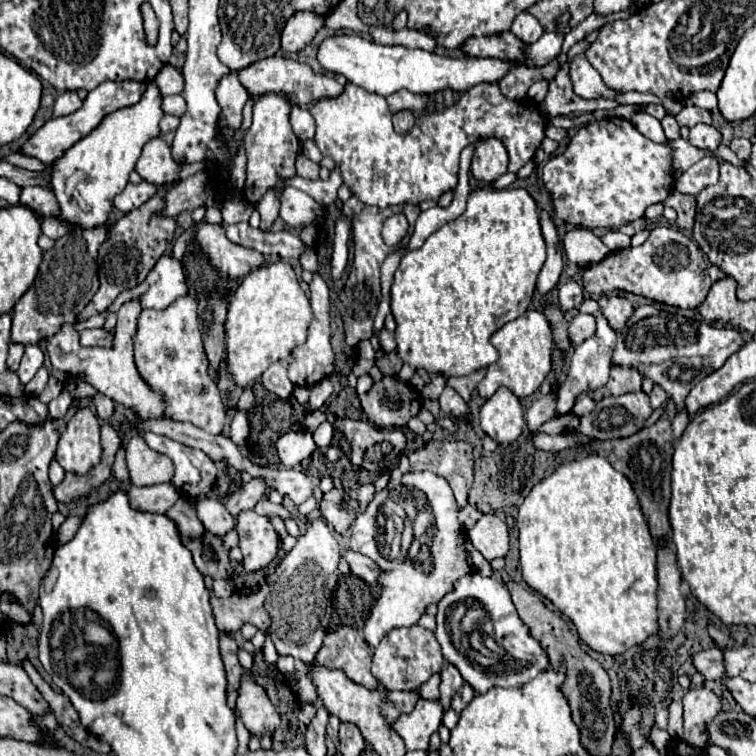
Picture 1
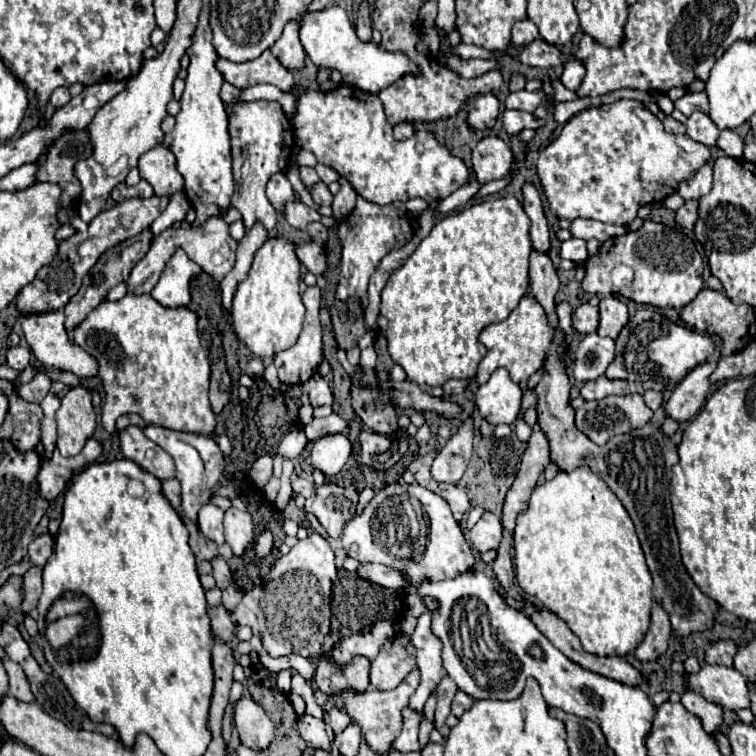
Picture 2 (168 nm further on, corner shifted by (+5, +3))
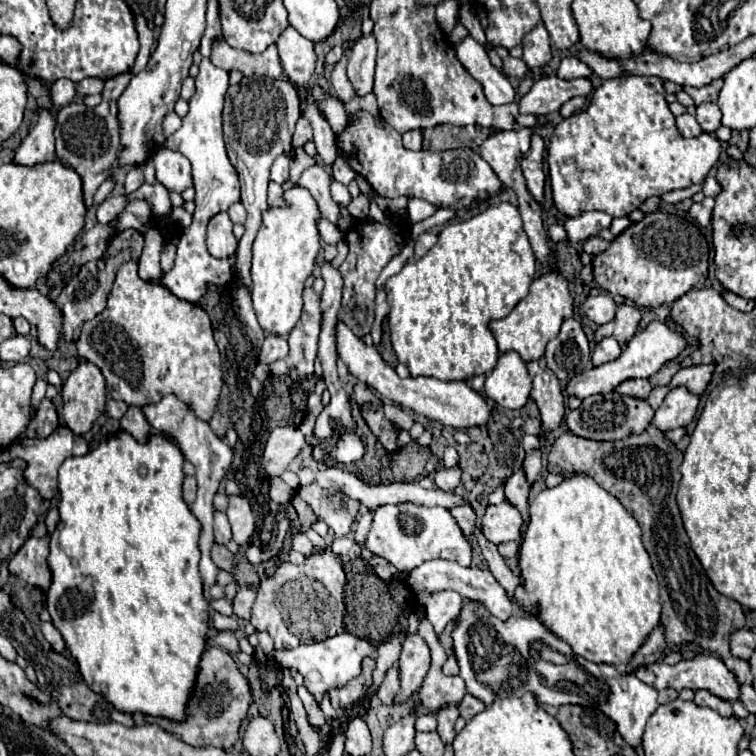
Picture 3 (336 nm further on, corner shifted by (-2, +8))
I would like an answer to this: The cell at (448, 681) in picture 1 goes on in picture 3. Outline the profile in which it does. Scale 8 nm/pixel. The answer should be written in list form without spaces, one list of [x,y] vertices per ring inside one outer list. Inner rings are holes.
[[[446,705],[436,713],[438,719],[438,733],[442,737],[444,743],[452,743],[454,741],[454,721],[458,719],[458,707],[456,705]]]

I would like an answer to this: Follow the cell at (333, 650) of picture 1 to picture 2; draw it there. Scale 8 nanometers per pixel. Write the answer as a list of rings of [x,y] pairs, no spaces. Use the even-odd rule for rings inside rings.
[[[355,656],[345,668],[321,660],[315,672],[315,686],[325,696],[339,696],[345,690],[365,692],[369,688],[369,660]]]

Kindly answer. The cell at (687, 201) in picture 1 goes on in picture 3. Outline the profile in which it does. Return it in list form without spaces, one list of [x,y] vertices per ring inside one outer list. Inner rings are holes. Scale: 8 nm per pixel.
[[[704,197],[700,203],[692,203],[692,207],[690,207],[688,213],[690,213],[702,227],[706,227],[706,225],[710,225],[712,207],[714,207],[714,199],[712,199],[712,197]]]

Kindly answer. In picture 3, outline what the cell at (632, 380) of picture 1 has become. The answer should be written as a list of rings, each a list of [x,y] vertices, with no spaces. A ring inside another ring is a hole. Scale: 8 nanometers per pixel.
[[[628,379],[628,381],[620,383],[614,391],[620,393],[620,395],[630,395],[630,397],[646,399],[650,395],[652,387],[650,387],[650,383],[646,379]]]

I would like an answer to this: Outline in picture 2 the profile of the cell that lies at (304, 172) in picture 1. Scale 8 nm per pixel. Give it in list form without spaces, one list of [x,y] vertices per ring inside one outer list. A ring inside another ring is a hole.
[[[299,168],[299,176],[301,176],[301,182],[305,184],[305,188],[309,190],[313,184],[321,182],[321,178],[317,176],[317,172],[313,168]]]

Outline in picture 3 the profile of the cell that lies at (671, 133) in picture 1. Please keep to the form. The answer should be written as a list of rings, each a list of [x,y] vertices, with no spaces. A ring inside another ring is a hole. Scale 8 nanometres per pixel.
[[[684,113],[684,115],[676,117],[676,127],[678,127],[678,131],[680,131],[684,137],[696,137],[696,135],[702,133],[696,117],[690,115],[690,113]]]

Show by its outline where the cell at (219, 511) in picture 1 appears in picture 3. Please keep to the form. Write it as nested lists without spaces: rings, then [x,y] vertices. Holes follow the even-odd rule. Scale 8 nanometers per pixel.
[[[214,511],[214,537],[216,537],[216,543],[220,543],[220,545],[226,545],[232,537],[228,517],[222,511]]]

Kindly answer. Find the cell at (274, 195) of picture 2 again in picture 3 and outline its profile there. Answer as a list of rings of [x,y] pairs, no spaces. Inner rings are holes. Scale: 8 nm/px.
[[[280,155],[274,165],[272,165],[272,173],[270,173],[270,179],[278,185],[282,185],[284,181],[288,181],[288,165],[290,165],[290,159],[286,155]]]

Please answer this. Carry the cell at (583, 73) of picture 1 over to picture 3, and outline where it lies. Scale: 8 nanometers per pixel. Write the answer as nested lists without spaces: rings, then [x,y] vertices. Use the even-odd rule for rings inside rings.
[[[566,57],[560,67],[558,67],[558,77],[560,79],[576,79],[576,77],[590,77],[592,71],[586,63],[580,63],[576,57]]]

